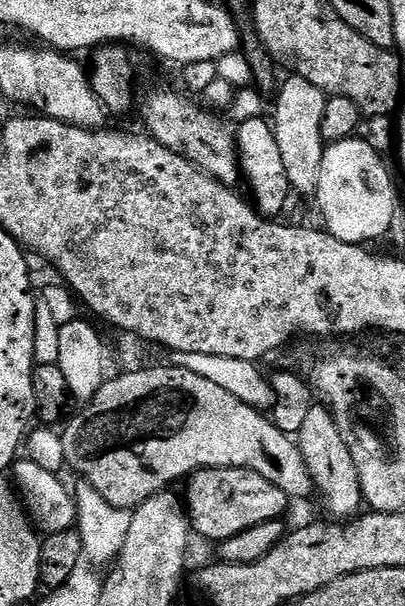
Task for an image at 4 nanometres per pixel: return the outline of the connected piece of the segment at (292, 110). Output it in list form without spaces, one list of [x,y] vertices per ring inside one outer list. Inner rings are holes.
[[[289,75],[286,78],[276,90],[277,106],[271,116],[273,134],[279,143],[279,155],[283,155],[283,167],[287,167],[290,190],[294,194],[302,193],[312,198],[319,187],[319,167],[327,148],[327,142],[323,139],[323,113],[327,94],[302,77]]]

